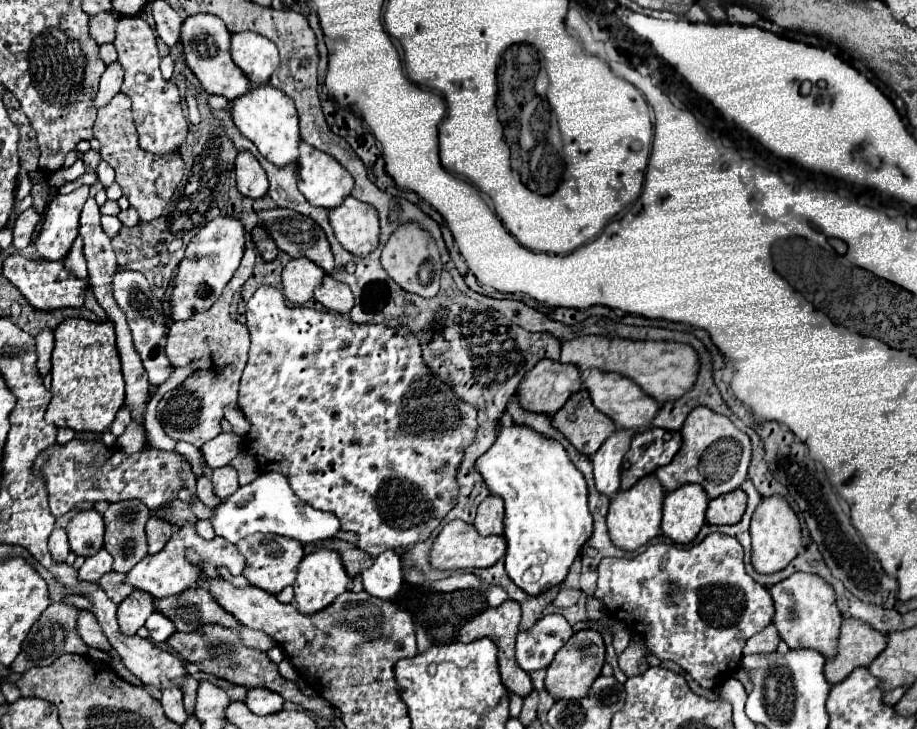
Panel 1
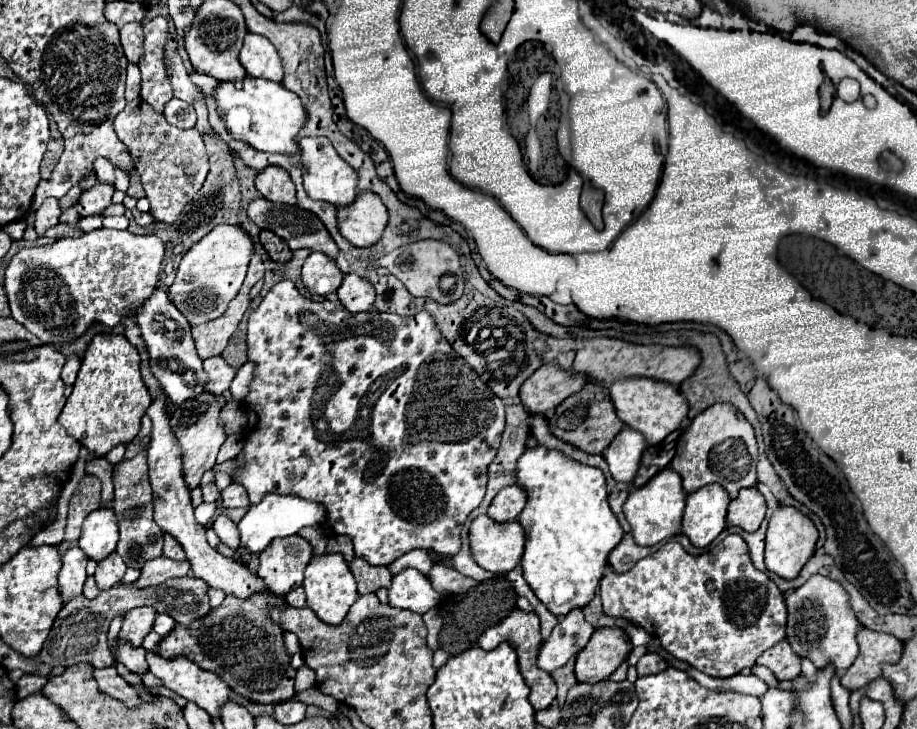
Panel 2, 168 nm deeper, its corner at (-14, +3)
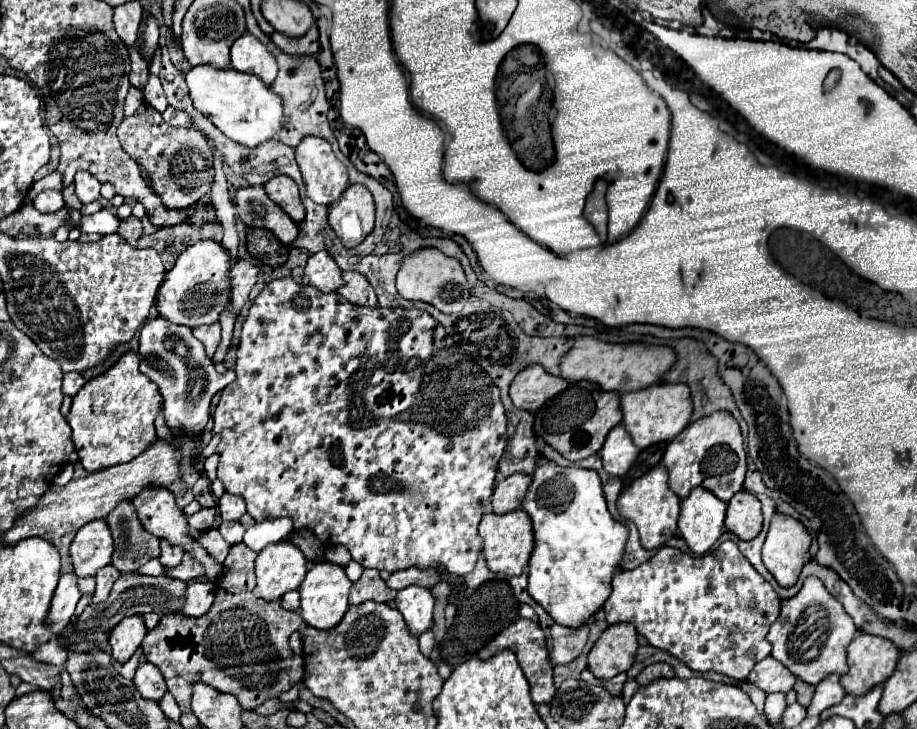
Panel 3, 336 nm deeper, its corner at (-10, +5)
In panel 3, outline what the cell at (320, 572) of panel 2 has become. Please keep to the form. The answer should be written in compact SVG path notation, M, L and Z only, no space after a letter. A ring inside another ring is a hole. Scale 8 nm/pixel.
M317 562L309 568L303 584L299 586L299 594L301 594L301 618L307 626L313 626L317 630L331 630L335 628L341 618L345 616L349 604L347 604L347 596L349 596L349 588L351 582L345 576L345 570L341 566L335 566L331 562Z

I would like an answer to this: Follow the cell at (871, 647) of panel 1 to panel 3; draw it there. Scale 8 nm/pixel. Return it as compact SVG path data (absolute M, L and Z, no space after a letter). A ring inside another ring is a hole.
M865 632L857 634L847 648L849 672L841 676L841 686L853 696L867 694L893 674L899 656L901 650L891 640Z

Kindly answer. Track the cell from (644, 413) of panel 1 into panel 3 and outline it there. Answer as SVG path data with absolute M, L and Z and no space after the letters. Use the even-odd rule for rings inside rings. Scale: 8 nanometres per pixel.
M659 382L649 388L621 394L623 426L631 434L637 448L649 448L659 442L671 442L691 422L691 394L687 384Z

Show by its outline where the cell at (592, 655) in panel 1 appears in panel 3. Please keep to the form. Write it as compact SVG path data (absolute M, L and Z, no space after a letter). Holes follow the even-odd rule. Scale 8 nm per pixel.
M613 624L589 652L589 670L599 680L609 680L619 672L627 672L635 662L637 648L635 624Z

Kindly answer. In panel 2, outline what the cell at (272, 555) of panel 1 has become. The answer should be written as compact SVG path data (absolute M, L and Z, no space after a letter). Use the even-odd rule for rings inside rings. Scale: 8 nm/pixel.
M287 536L283 540L273 540L259 554L257 574L265 580L271 594L285 596L301 586L303 570L311 558L313 546L303 536Z

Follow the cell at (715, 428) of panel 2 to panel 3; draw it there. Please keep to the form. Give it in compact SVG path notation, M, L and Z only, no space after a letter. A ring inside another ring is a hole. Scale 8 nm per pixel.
M715 412L691 422L675 440L669 442L663 464L669 470L669 488L683 500L697 486L713 492L717 498L729 502L733 494L743 490L747 472L747 456L739 424L729 412Z

